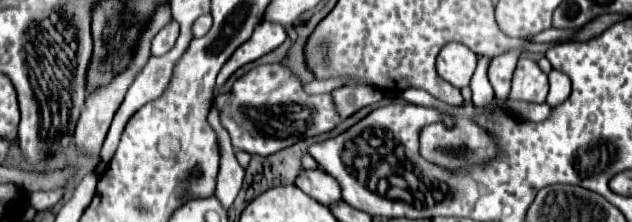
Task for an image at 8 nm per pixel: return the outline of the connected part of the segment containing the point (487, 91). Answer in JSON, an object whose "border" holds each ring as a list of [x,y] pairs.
{"border":[[[481,57],[477,61],[477,69],[473,73],[473,79],[471,79],[471,91],[473,91],[473,105],[475,107],[485,107],[489,103],[493,103],[493,87],[487,79],[487,67],[489,67],[489,61],[491,57]]]}

